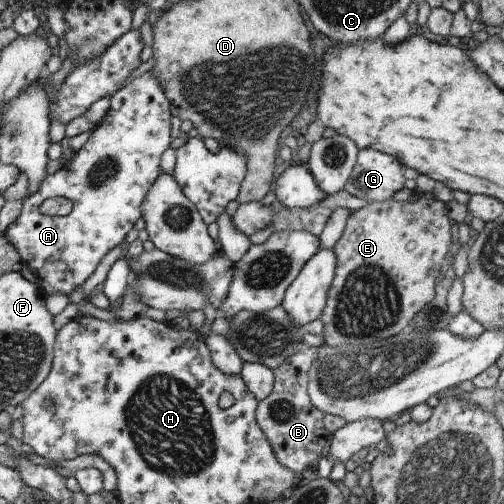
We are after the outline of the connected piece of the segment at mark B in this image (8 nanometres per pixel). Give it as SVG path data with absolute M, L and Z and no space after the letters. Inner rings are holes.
M302 347L292 356L285 358L282 365L272 370L274 377L272 390L269 395L256 405L254 413L258 428L263 432L266 442L271 446L275 459L289 471L299 474L308 466L317 464L329 449L331 434L323 428L324 413L314 408L307 395L308 373L311 364L316 360L318 348Z

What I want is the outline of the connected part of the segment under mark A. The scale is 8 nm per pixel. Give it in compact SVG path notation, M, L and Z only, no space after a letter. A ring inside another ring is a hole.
M141 66L138 72L139 76L133 78L133 80L129 80L129 82L127 82L127 84L125 84L125 86L123 86L113 97L108 99L109 109L107 110L107 113L103 116L103 119L90 130L91 134L89 134L89 139L83 144L82 148L71 154L68 159L64 160L64 166L60 170L57 170L54 174L47 175L36 194L25 197L22 200L23 205L21 206L21 210L19 210L19 214L17 214L17 218L7 226L7 229L4 232L3 237L7 239L7 243L13 246L15 252L19 255L20 263L27 269L30 269L38 278L37 285L40 287L40 290L42 292L44 290L47 295L50 293L64 293L68 296L75 286L81 285L93 273L103 256L125 239L127 232L131 230L136 220L142 216L141 204L147 195L148 189L160 174L159 158L168 148L171 138L169 132L169 120L171 118L169 102L164 94L158 76L153 71L149 71L149 68ZM48 198L65 198L69 200L71 203L71 212L69 212L67 216L45 216L45 214L39 214L39 207L42 204L45 204L43 201Z

